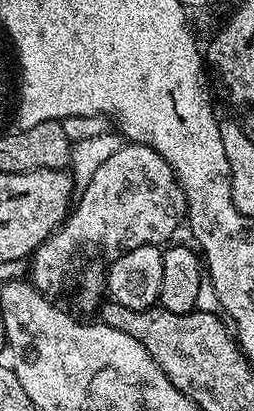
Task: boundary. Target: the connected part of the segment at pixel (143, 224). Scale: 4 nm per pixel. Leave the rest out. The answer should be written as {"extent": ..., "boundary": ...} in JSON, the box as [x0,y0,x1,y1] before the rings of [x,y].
{"extent":[28,143,186,295],"boundary":[[[133,143],[123,144],[122,149],[117,151],[116,155],[109,156],[96,173],[88,178],[85,185],[86,190],[83,191],[82,198],[80,193],[66,220],[32,254],[28,277],[41,293],[55,295],[54,293],[61,291],[62,284],[69,279],[70,272],[78,261],[78,249],[86,249],[89,245],[94,249],[114,249],[113,251],[125,251],[145,245],[162,247],[173,238],[170,236],[177,231],[178,224],[183,224],[186,216],[184,191],[175,179],[172,167],[168,167],[166,160],[156,151],[152,151],[152,147]]]}

